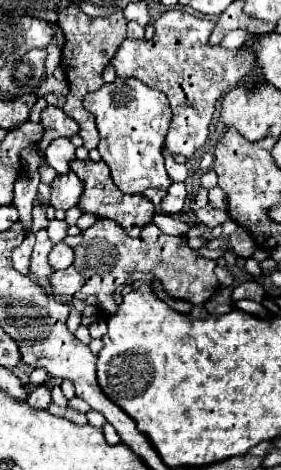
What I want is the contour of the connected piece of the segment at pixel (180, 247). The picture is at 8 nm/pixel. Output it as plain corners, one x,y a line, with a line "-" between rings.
100,218
94,226
82,232
82,242
74,248
74,256
76,270
80,270
86,278
86,284
74,296
80,300
96,296
96,308
104,318
110,318
110,314
116,312
118,304
114,302
114,290
124,284
132,272
154,274
162,282
168,296
190,304
202,304
218,290
218,278
214,274
216,262
196,256
194,250
188,248
186,238
168,236
152,222
144,226
138,238
130,238
120,224

